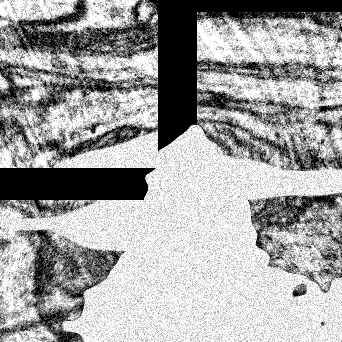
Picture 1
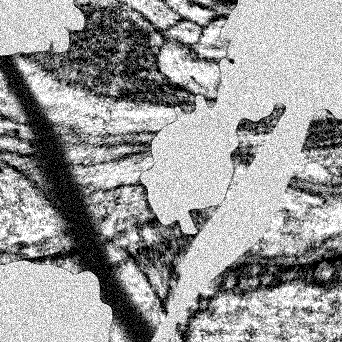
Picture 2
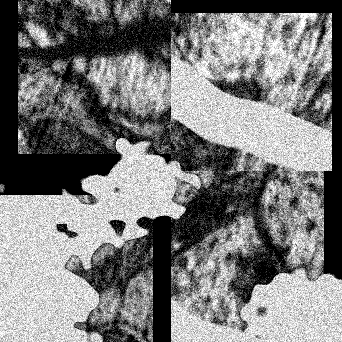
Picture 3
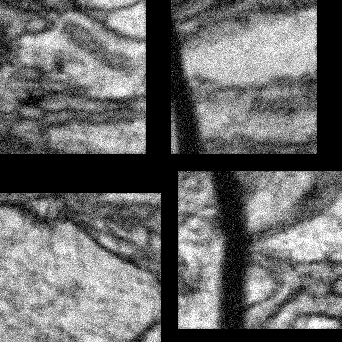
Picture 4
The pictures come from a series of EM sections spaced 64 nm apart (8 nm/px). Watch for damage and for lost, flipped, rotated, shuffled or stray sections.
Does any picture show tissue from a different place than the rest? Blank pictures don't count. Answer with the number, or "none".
3

